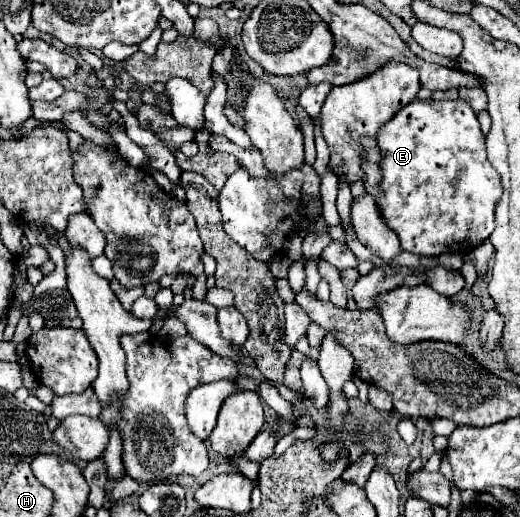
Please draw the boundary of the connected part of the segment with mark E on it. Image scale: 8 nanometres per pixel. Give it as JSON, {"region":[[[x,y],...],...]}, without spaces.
{"region":[[[412,100],[378,130],[376,144],[382,152],[382,182],[376,204],[384,222],[400,238],[402,250],[418,256],[440,256],[446,252],[466,254],[494,232],[494,208],[502,196],[502,184],[498,172],[486,158],[478,118],[464,100]]]}

